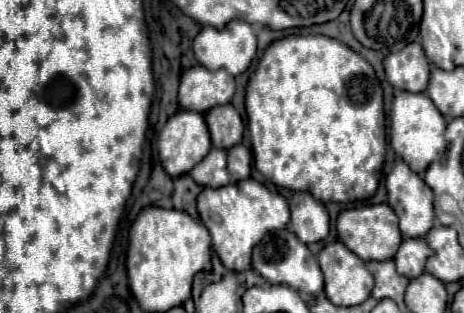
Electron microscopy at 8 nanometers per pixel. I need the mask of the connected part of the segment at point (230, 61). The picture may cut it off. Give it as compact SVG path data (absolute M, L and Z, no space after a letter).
M232 19L224 29L202 27L192 43L200 65L226 69L232 75L244 73L256 55L256 35L242 19Z

